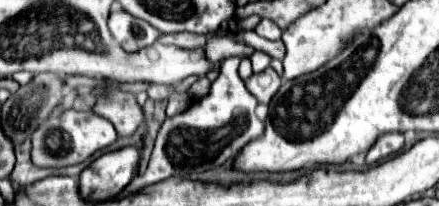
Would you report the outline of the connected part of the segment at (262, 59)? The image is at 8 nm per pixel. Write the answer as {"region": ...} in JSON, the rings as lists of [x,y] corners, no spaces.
{"region":[[[254,52],[250,60],[252,60],[252,70],[258,74],[258,72],[262,72],[262,70],[264,70],[264,66],[268,66],[268,64],[270,64],[270,60],[272,60],[272,58],[270,58],[268,54],[264,54],[264,52]]]}

